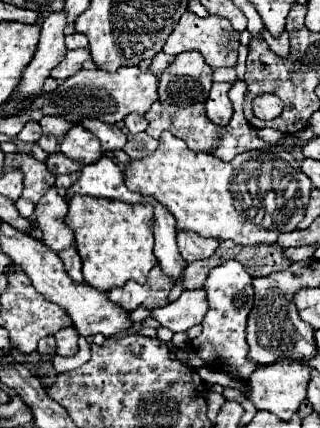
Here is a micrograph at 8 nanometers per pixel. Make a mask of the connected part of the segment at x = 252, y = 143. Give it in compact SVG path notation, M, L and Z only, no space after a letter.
M231 97L233 101L233 119L227 127L221 129L221 141L213 147L213 155L221 161L231 161L235 155L251 149L267 149L269 145L257 137L257 129L247 123L243 117L243 99Z

